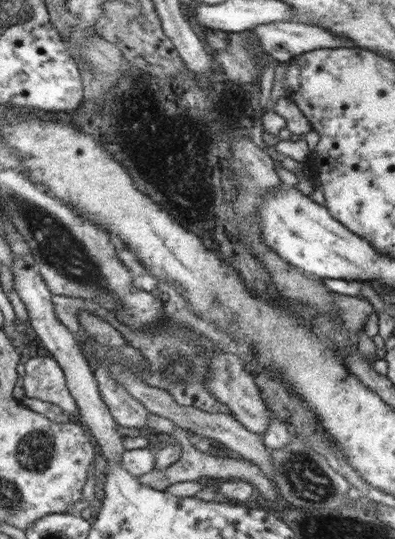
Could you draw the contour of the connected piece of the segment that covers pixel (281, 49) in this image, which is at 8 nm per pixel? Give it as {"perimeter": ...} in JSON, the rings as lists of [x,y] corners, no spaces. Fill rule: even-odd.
{"perimeter":[[[274,21],[256,25],[249,30],[255,33],[258,44],[277,62],[288,63],[299,54],[323,48],[356,47],[350,39],[335,35],[318,25],[299,22]]]}

